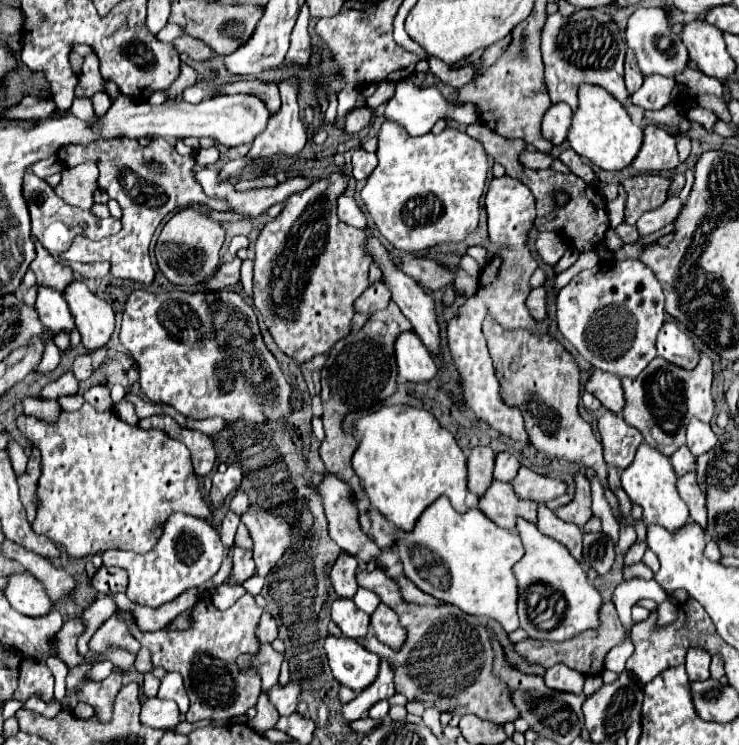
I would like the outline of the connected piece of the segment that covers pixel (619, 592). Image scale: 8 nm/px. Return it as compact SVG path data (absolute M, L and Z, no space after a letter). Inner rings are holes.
M623 580L617 590L613 592L613 604L617 608L619 619L623 626L629 630L632 626L631 610L637 600L650 599L658 604L663 604L669 594L655 582L655 580ZM653 588L653 592L649 592Z

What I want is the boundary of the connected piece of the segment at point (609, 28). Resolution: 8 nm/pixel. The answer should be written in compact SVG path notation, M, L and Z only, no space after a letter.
M575 10L571 16L561 16L559 12L547 16L541 38L541 52L545 64L545 84L549 88L551 102L567 102L571 108L577 108L577 88L581 82L591 82L603 86L613 94L621 104L627 102L629 94L623 84L623 60L625 60L625 42L613 22L601 10Z

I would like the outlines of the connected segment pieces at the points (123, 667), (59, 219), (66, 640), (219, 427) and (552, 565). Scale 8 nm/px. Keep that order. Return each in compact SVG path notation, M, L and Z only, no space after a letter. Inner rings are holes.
M113 650L113 652L107 652L103 656L105 660L111 660L121 672L127 672L133 668L133 662L135 662L135 656L129 654L129 652L121 652L121 650Z
M25 172L25 178L23 178L23 198L29 206L29 214L31 214L31 234L41 240L41 244L51 252L51 254L63 254L73 238L77 234L83 234L91 240L101 240L105 236L111 236L115 234L117 230L121 230L121 222L117 218L105 218L105 220L99 220L97 216L93 216L91 212L87 210L81 210L81 208L75 208L75 206L69 206L65 204L55 192L53 188L37 178L33 172Z
M73 618L73 620L69 620L69 622L63 624L63 628L57 632L57 636L53 636L53 642L51 642L53 652L55 652L57 658L61 658L69 668L73 668L73 666L77 666L77 664L81 664L81 662L85 662L85 660L97 660L97 654L93 654L91 658L83 658L83 656L77 654L75 644L77 644L77 638L79 638L81 632L83 632L83 622L81 622L81 618Z
M183 418L181 426L191 428L191 430L199 430L199 432L207 434L209 438L213 438L215 434L219 434L219 432L223 432L227 428L221 418L209 418L209 420L189 420L189 418Z
M519 518L517 532L519 532L523 546L525 546L525 556L513 566L513 574L515 574L517 584L519 584L519 622L521 622L521 628L535 640L569 640L583 630L595 628L597 620L599 620L597 612L601 606L601 596L595 590L595 586L589 584L587 574L583 572L581 564L569 554L569 550L563 544L541 534L533 522ZM533 584L549 584L551 588L557 588L557 592L561 592L561 596L565 596L567 608L561 616L551 618L551 620L557 620L557 624L553 624L553 628L547 628L547 630L537 628L537 624L533 624L533 620L529 620L529 614L525 612L525 588L529 588Z

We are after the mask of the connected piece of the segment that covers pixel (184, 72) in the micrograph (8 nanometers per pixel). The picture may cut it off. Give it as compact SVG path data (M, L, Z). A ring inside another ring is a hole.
M181 62L181 74L179 74L179 78L165 90L165 94L167 94L169 100L177 100L179 94L181 94L187 86L193 86L195 82L197 82L197 72L195 72L187 62Z

